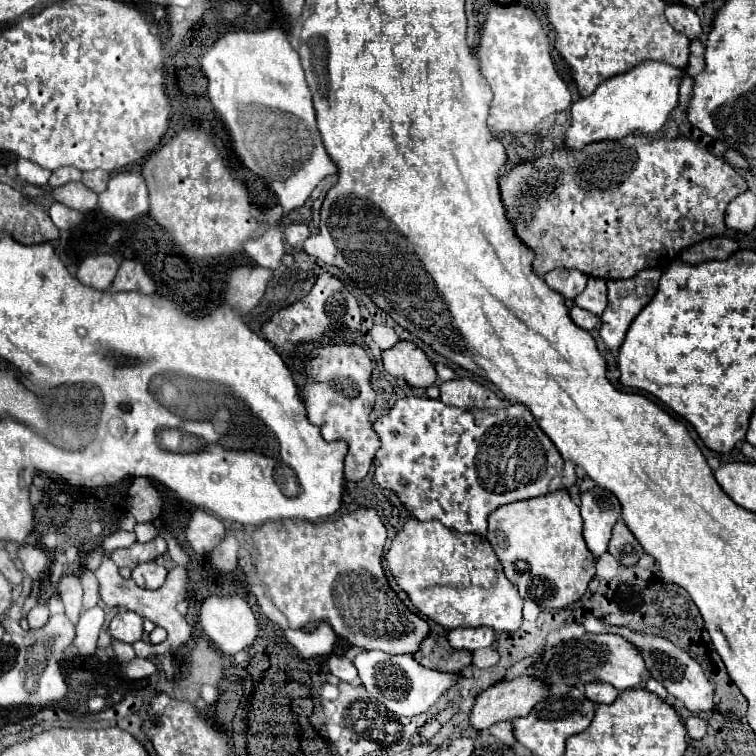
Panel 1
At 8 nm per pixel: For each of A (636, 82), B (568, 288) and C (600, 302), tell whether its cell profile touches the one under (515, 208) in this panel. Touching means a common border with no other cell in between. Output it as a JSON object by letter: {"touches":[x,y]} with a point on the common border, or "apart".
{"A":{"touches":[604,139]},"B":{"touches":[567,268]},"C":{"touches":[598,278]}}

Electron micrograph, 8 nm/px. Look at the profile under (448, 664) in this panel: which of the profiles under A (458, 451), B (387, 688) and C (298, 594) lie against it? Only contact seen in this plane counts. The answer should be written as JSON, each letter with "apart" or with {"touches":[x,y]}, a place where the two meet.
{"A":"apart","B":{"touches":[431,668]},"C":{"touches":[420,643]}}

